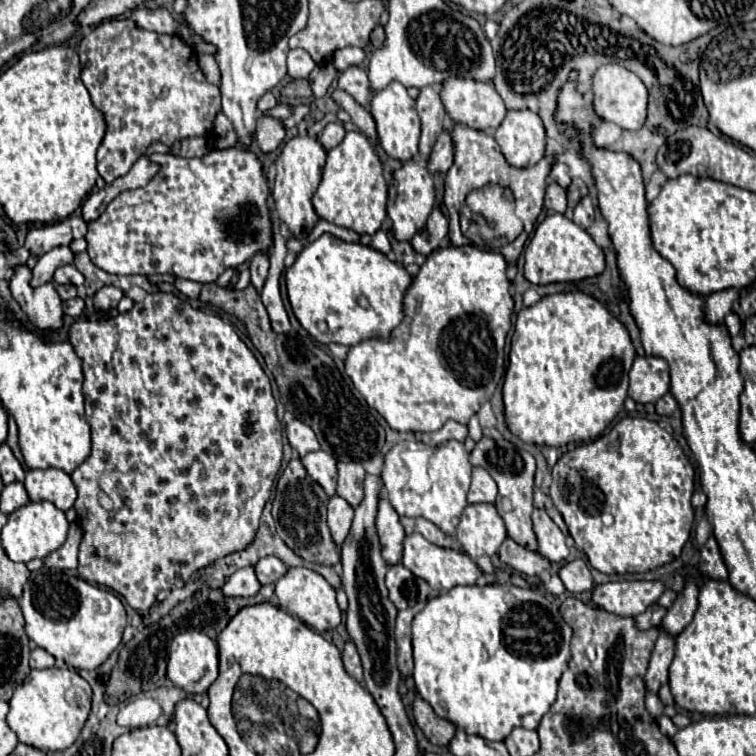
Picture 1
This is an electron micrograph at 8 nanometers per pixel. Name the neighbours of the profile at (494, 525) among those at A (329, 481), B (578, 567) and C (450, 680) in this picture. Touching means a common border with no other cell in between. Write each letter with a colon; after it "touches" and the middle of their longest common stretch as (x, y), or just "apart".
A: apart
B: apart
C: apart

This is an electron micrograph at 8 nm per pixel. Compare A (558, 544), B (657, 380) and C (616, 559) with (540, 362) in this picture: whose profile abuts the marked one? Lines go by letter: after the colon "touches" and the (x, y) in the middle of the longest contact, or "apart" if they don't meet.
A: apart
B: touches (628, 376)
C: touches (594, 438)

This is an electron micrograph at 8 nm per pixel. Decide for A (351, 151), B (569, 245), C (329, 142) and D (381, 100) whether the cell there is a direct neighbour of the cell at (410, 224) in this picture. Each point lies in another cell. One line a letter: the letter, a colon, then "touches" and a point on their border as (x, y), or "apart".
A: touches (387, 199)
B: apart
C: apart
D: touches (407, 160)

